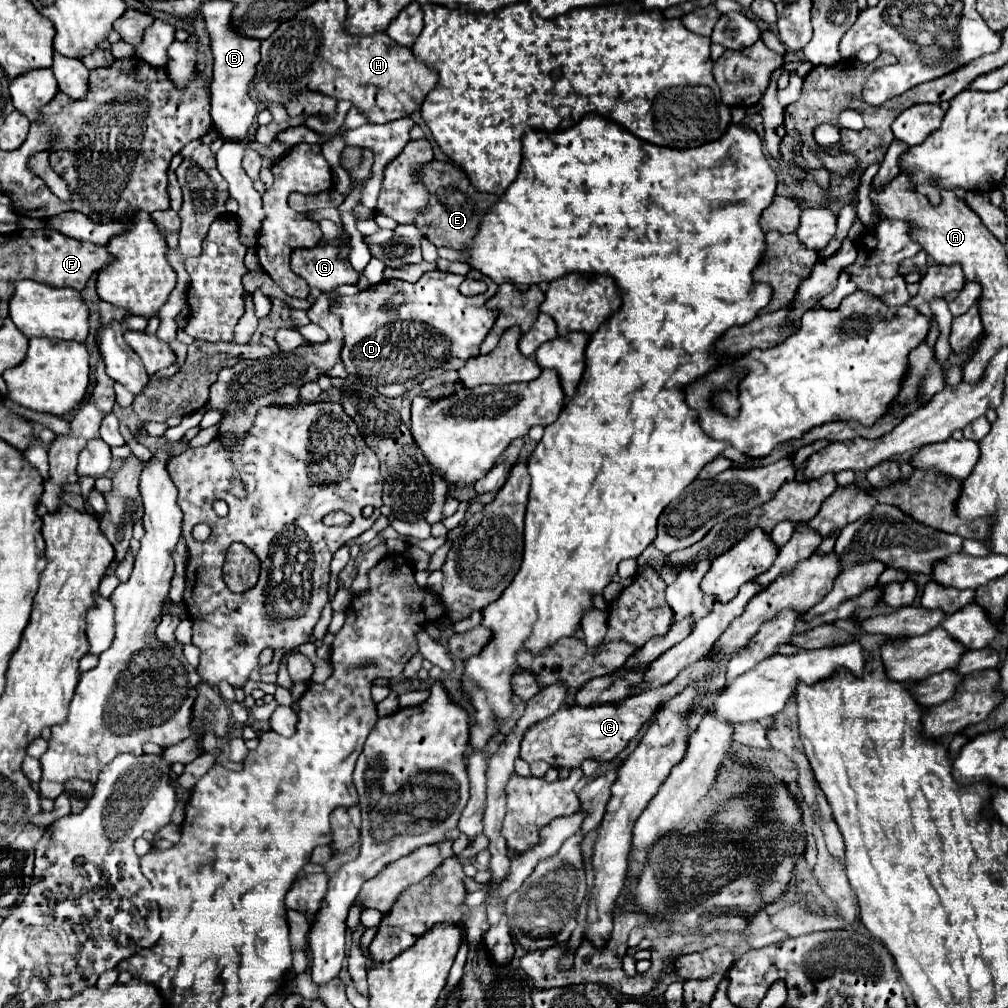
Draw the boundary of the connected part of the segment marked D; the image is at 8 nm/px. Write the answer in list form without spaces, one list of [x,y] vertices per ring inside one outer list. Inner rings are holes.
[[[432,270],[426,272],[416,284],[404,280],[384,280],[356,296],[342,296],[340,304],[334,308],[334,314],[342,318],[342,332],[344,332],[344,346],[342,346],[342,362],[348,374],[356,374],[362,384],[376,388],[384,396],[402,396],[408,392],[410,386],[422,384],[430,376],[440,376],[446,370],[460,370],[468,358],[480,354],[480,344],[484,342],[486,334],[496,322],[496,312],[486,308],[486,300],[496,294],[498,286],[492,280],[488,282],[488,292],[478,296],[464,296],[460,294],[458,286],[462,280],[470,276],[478,276],[480,272],[470,270],[466,276],[450,274]],[[396,292],[406,294],[406,302],[400,306],[388,306],[390,298]]]

